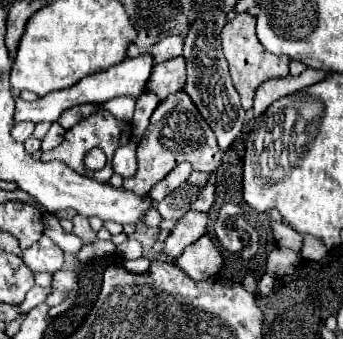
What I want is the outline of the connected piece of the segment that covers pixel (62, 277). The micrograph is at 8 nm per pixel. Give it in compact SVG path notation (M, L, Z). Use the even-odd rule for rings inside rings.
M56 271L52 285L54 293L50 293L46 299L46 304L50 307L57 306L58 303L62 303L64 297L78 291L78 275L74 271Z

